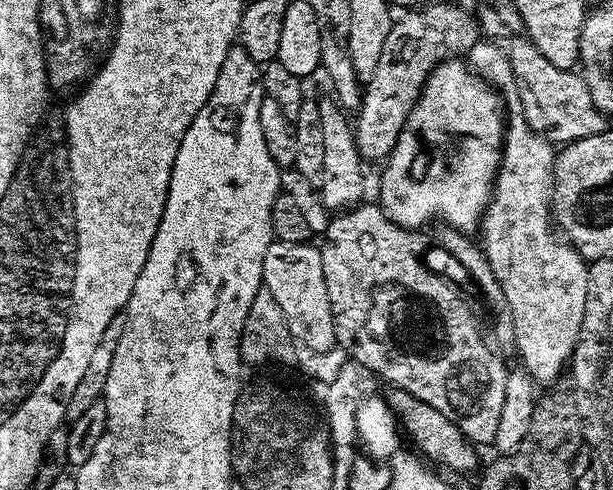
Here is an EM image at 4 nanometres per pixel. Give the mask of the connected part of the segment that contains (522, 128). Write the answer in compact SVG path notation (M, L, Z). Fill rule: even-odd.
M479 41L472 45L468 53L468 63L474 74L485 79L498 92L508 112L504 123L502 164L498 167L498 177L494 180L494 195L490 198L490 204L487 205L486 214L480 224L480 243L485 250L486 260L492 265L492 273L496 273L496 281L500 281L500 289L504 289L505 310L510 311L510 319L514 322L514 341L518 345L518 355L522 358L521 366L535 384L554 385L564 375L574 357L584 321L584 297L588 293L590 269L587 260L579 255L576 248L556 234L556 227L552 222L556 151L548 140L536 134L528 125L524 117L524 105L520 101L516 73L512 71L505 50L494 43L497 42Z

